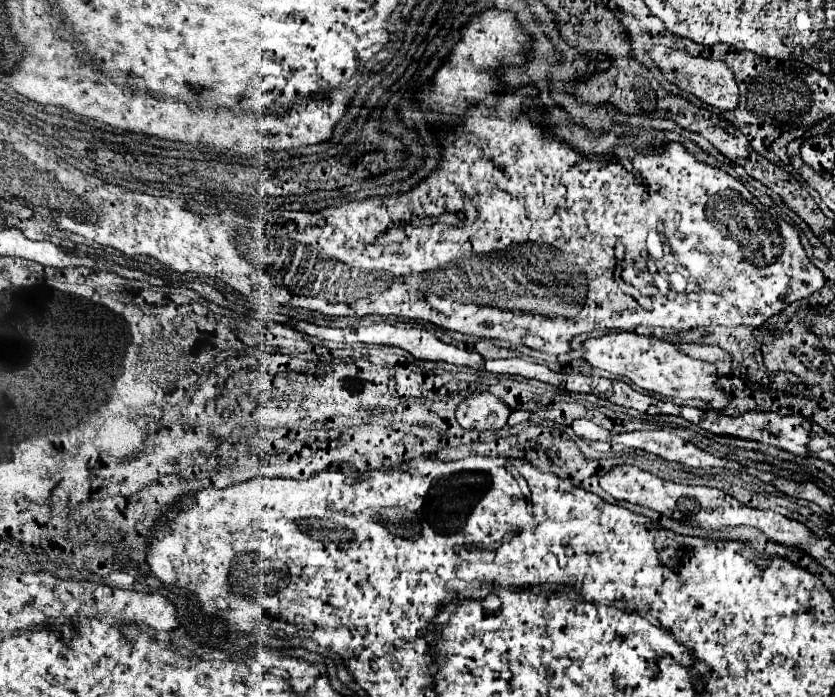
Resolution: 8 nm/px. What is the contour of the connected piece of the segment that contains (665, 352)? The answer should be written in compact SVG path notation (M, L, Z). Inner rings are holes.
M614 332L602 338L590 338L582 342L582 348L588 364L612 374L614 378L630 380L634 386L646 392L678 400L698 398L704 400L714 410L724 410L728 404L726 394L718 386L718 372L714 364L708 364L704 360L694 360L678 352L674 344L660 340L656 336L642 336L636 332Z

